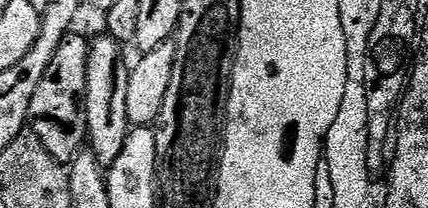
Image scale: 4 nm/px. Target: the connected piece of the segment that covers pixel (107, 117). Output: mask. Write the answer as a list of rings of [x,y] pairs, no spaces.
[[[102,33],[98,40],[90,43],[89,63],[86,66],[86,133],[89,148],[101,161],[103,168],[110,168],[120,157],[124,141],[132,130],[128,117],[128,87],[131,64],[122,56],[123,44],[117,43],[109,33]]]

